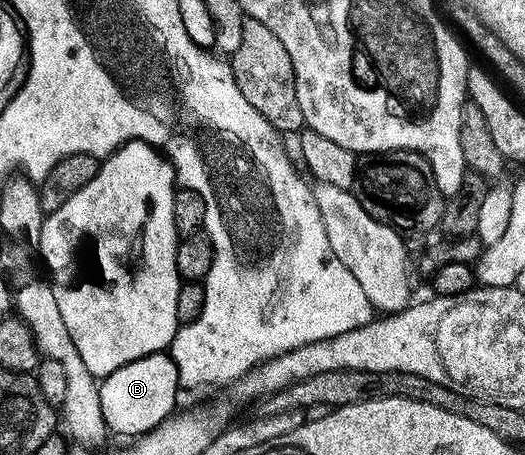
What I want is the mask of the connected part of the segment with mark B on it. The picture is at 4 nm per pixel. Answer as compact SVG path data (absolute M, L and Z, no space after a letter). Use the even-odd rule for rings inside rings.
M169 353L149 354L140 360L132 360L132 364L116 368L116 372L101 379L98 387L100 408L103 410L107 431L141 436L154 430L165 418L175 413L174 401L178 398L178 390L178 369Z

